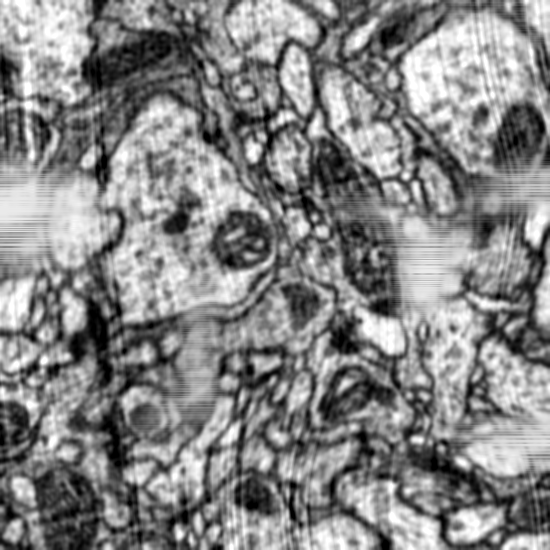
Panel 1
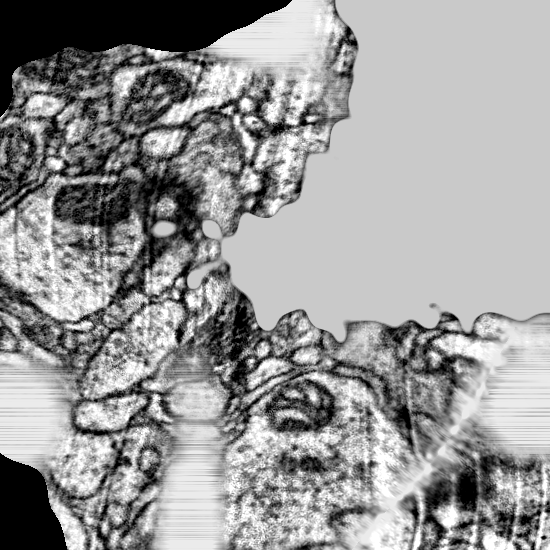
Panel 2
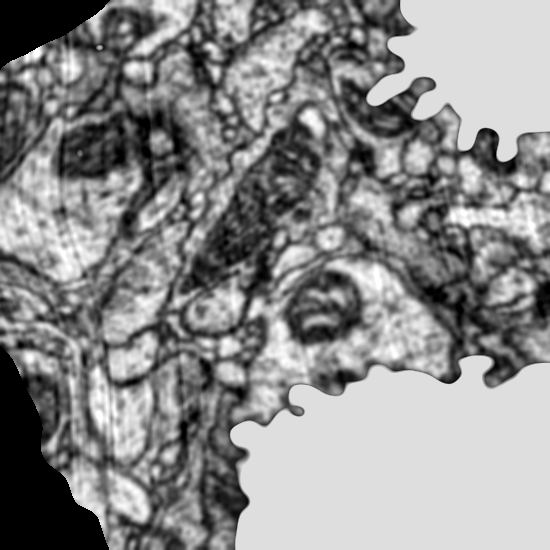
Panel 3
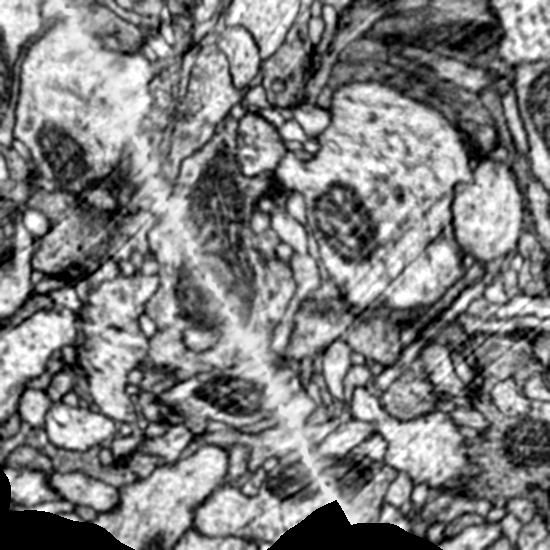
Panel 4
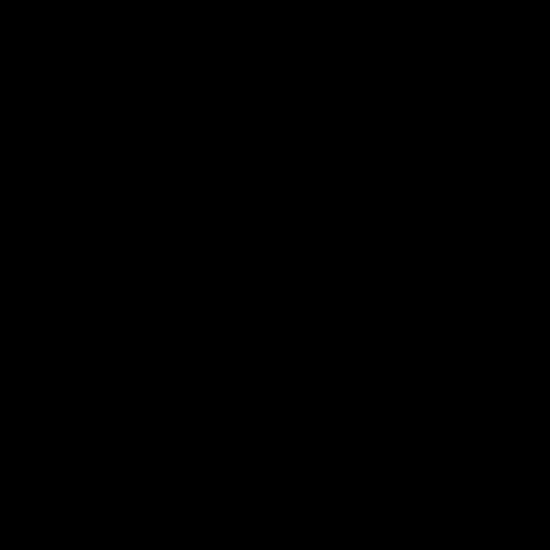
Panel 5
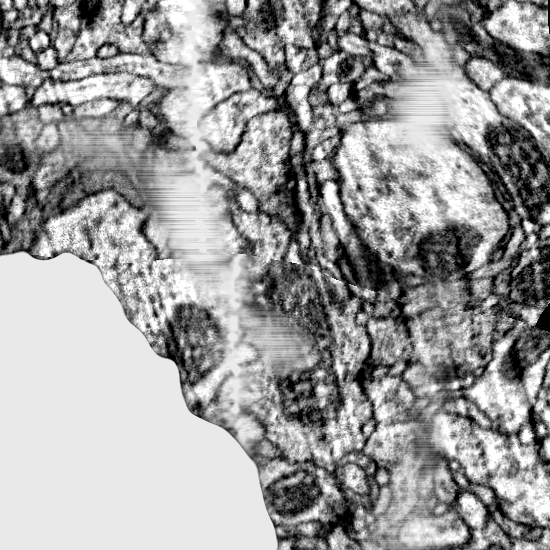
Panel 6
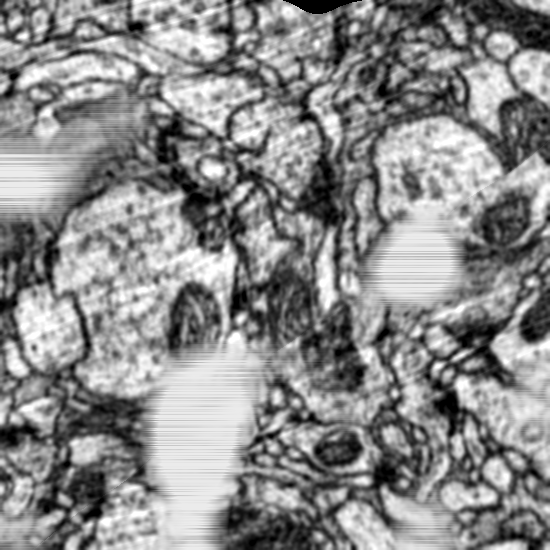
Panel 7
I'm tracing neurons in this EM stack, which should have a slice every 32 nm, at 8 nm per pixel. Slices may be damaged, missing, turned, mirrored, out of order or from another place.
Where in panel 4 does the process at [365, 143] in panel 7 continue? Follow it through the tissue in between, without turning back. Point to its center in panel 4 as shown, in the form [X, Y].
[162, 99]

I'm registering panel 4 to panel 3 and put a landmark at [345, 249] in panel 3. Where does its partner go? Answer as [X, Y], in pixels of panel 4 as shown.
[322, 277]

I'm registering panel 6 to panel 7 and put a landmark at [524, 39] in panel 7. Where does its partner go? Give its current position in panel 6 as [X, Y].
[501, 68]

